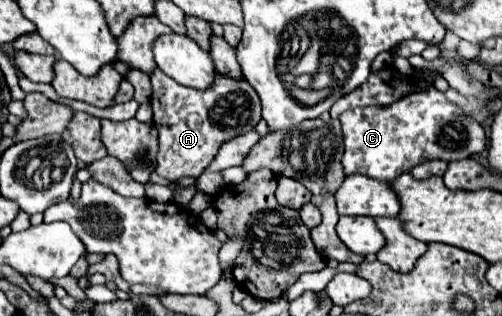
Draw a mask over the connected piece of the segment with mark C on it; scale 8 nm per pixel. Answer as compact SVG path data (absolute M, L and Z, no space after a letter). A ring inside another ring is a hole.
M428 87L420 93L412 93L402 97L400 101L388 105L388 107L356 107L350 111L344 111L340 115L342 131L344 131L344 173L362 173L372 179L380 181L394 181L402 173L412 171L422 161L442 159L446 163L472 157L474 153L482 153L486 149L486 131L484 127L474 121L470 115L464 115L460 107L450 103L444 93L440 93L436 87Z

